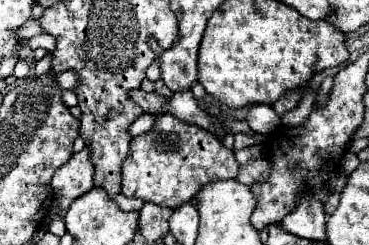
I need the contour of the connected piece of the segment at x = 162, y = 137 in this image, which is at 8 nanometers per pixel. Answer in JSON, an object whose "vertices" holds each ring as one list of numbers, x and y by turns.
{"vertices":[[164,113,158,117,154,129,134,137,130,157,122,165,122,193,126,197,152,201,160,207,178,209,192,201,202,185,218,179,234,179,238,169,234,151,226,149,214,133,206,133,198,125,186,125,170,117,170,113]]}

